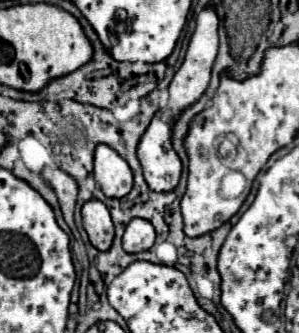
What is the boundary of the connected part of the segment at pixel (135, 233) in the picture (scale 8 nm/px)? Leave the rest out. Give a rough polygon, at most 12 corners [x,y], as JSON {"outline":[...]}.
{"outline":[[132,219],[124,231],[126,253],[148,251],[156,233],[150,221]]}

